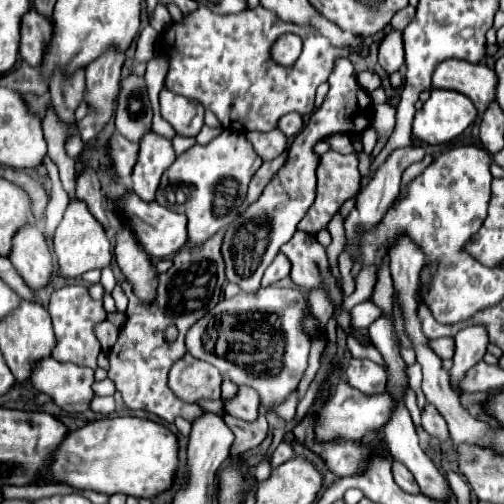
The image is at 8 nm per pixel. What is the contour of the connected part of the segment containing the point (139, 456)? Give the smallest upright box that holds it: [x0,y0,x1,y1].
[43,417,179,499]

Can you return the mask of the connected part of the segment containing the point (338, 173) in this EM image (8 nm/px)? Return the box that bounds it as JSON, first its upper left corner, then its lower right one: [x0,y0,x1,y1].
[299,151,361,235]

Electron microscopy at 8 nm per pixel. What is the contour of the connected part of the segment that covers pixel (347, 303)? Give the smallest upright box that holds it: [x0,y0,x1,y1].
[338,266,376,311]

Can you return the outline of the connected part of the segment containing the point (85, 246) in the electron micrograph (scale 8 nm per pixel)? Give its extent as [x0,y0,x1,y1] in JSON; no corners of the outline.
[53,199,113,279]

